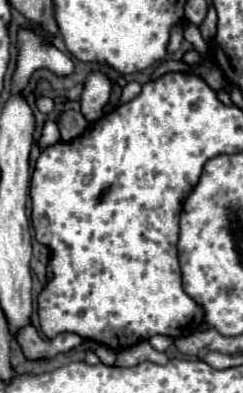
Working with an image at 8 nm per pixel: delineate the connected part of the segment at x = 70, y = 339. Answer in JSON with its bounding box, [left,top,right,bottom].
[16,326,82,360]

